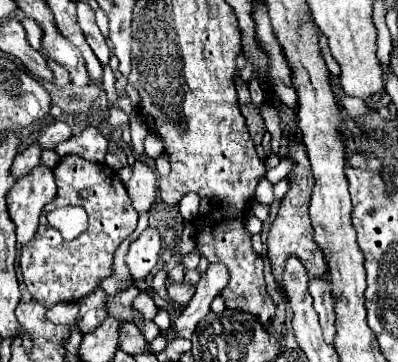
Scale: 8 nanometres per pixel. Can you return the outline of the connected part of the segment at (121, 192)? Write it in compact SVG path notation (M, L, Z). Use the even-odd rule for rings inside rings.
M64 156L54 168L54 174L58 194L50 204L44 206L34 238L20 250L24 284L30 294L46 308L58 302L78 302L96 290L100 282L112 274L114 250L130 232L134 232L138 222L138 212L132 208L124 182L110 166L88 162L80 156ZM70 204L82 206L88 212L88 230L78 238L66 242L60 232L46 222L46 214L54 208Z

